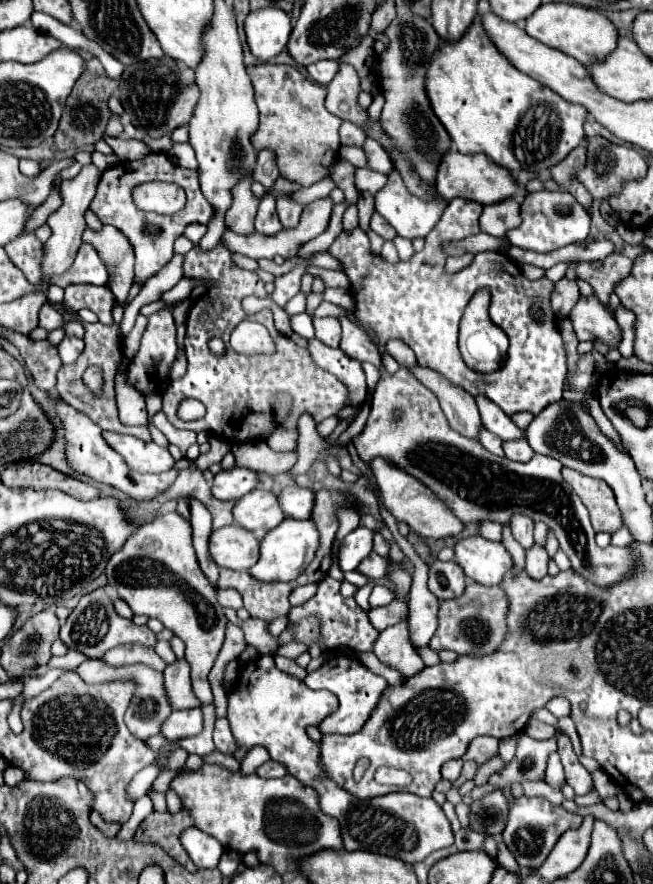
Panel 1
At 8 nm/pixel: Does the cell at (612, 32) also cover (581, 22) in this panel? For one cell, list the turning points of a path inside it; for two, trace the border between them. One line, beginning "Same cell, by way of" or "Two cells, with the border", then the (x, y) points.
Same cell, by way of (595, 35)

